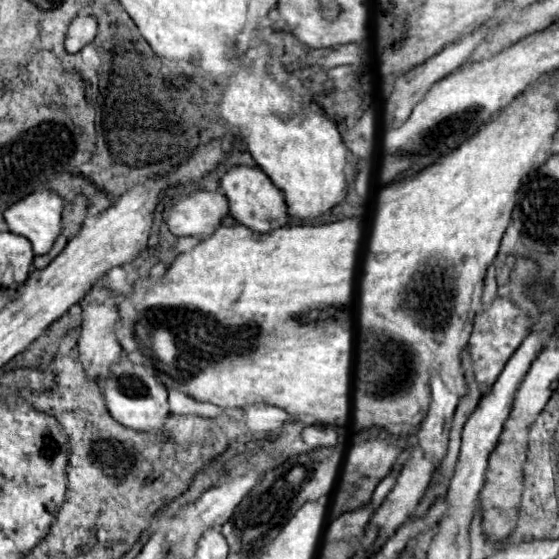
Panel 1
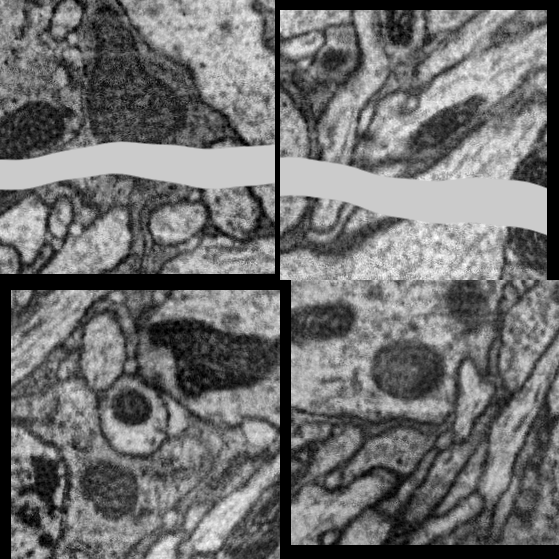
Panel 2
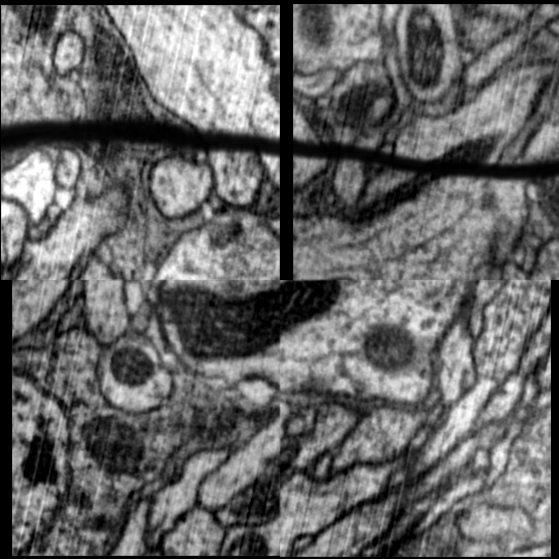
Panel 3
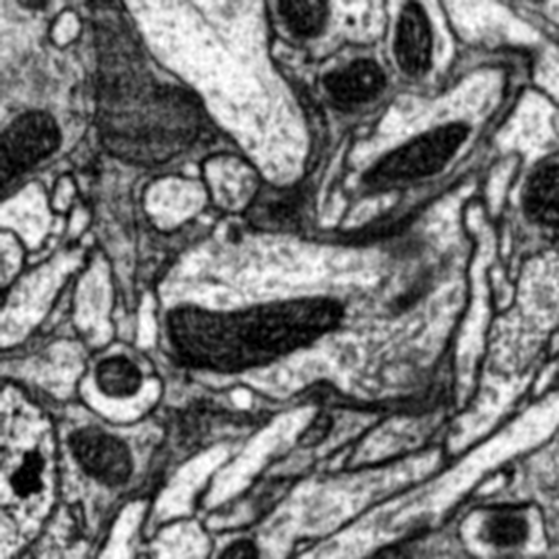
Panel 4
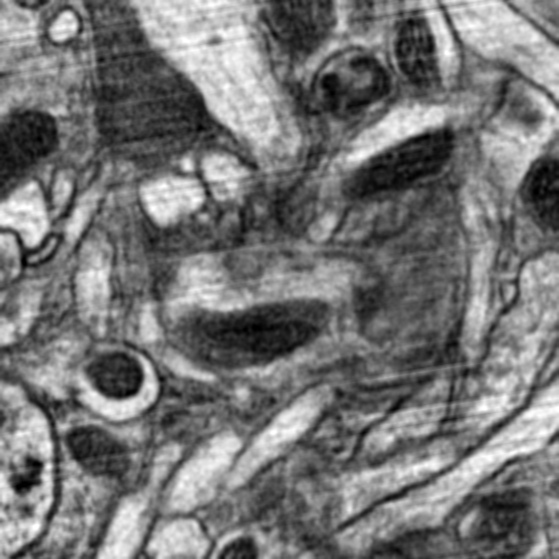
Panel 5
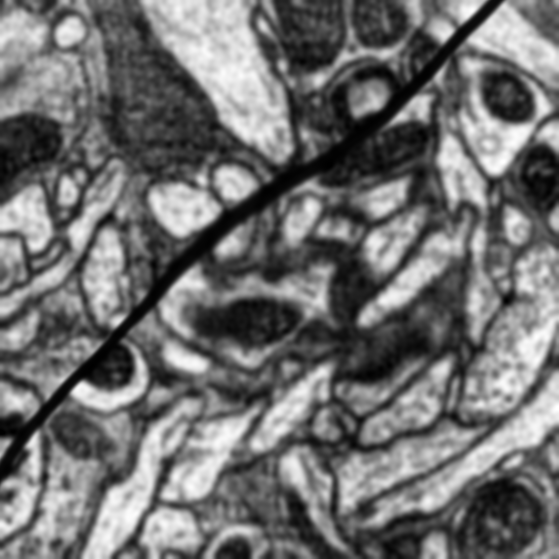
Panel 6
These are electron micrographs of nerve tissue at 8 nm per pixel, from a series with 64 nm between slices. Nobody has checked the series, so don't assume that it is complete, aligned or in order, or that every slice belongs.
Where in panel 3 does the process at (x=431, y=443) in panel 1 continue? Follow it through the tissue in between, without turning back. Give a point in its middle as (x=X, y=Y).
(x=457, y=375)

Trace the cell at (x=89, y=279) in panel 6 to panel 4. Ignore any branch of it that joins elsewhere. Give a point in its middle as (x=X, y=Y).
(x=94, y=298)

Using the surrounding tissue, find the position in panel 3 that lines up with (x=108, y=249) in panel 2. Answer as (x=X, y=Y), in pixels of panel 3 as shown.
(x=116, y=215)

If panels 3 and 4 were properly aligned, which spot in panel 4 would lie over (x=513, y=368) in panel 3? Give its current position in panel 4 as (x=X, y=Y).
(x=521, y=380)

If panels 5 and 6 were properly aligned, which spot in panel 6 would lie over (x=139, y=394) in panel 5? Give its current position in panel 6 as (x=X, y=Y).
(x=130, y=385)

